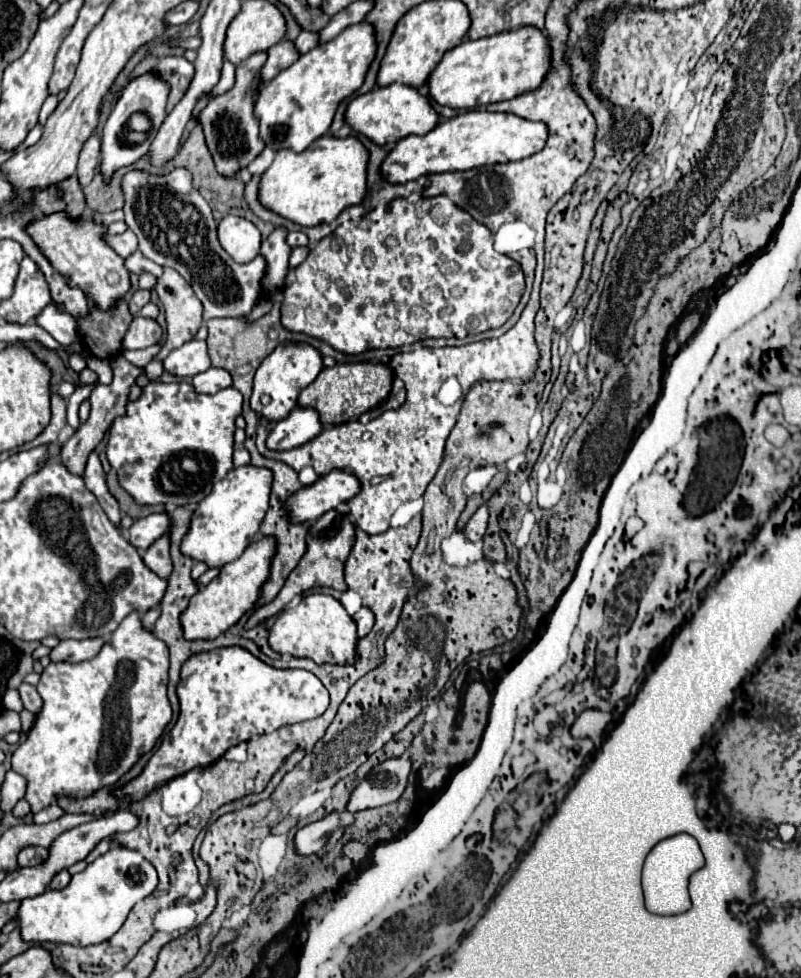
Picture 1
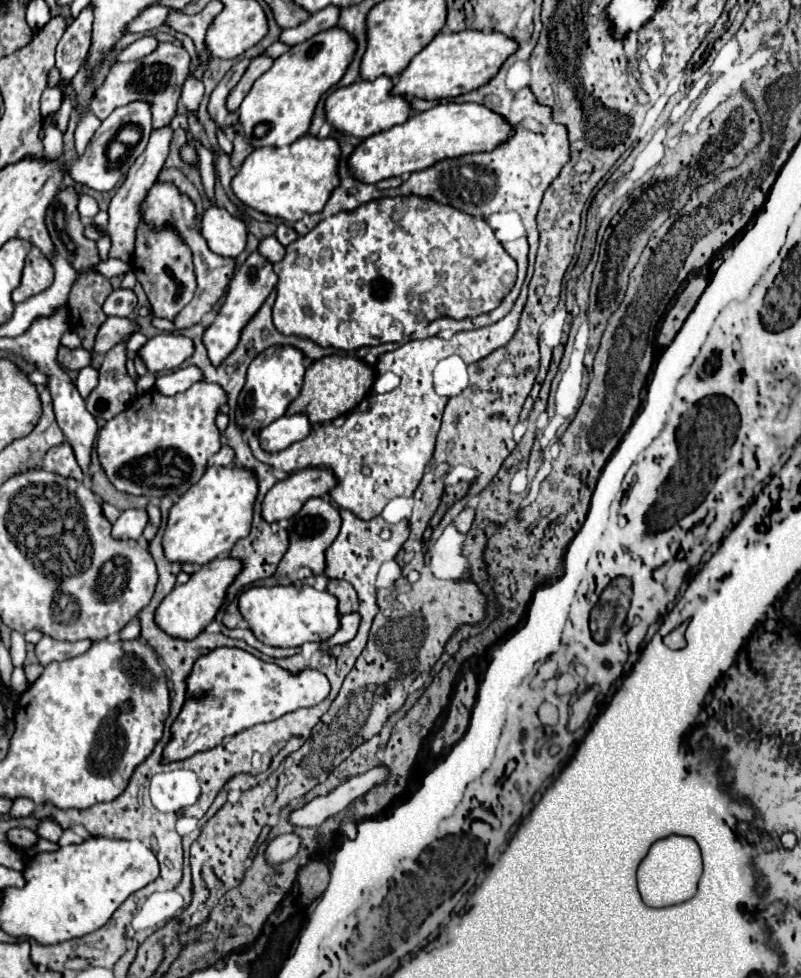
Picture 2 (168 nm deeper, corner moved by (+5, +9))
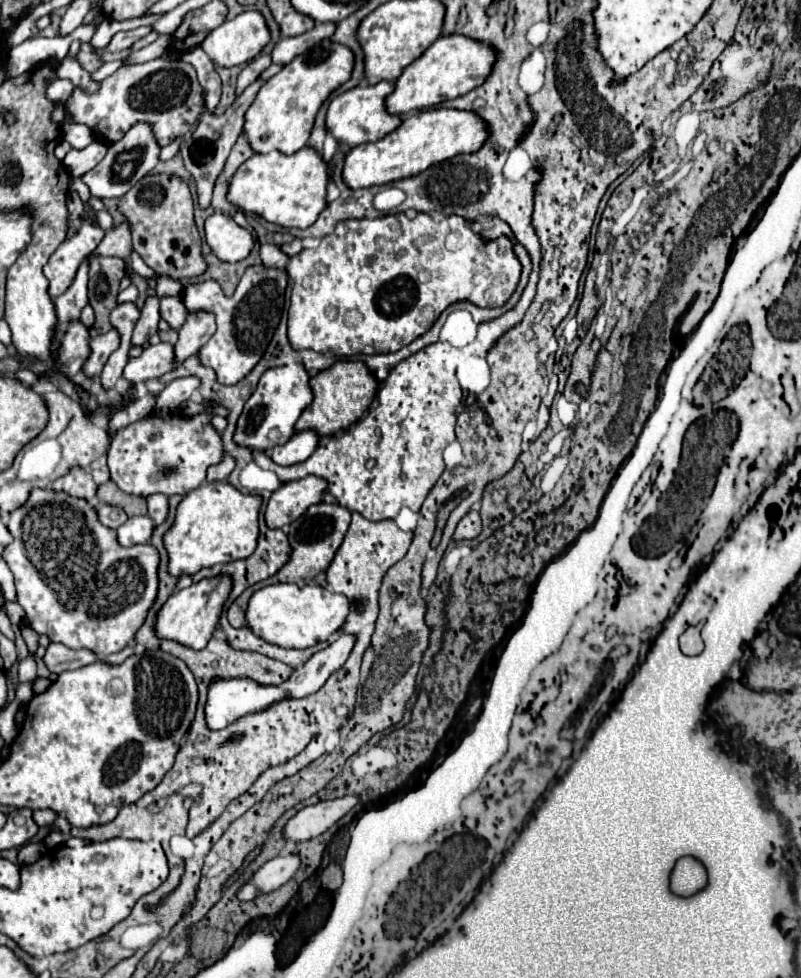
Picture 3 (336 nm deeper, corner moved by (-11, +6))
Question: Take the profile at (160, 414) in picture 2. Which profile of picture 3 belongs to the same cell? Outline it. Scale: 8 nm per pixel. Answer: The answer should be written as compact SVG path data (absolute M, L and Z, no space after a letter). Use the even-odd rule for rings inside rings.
M212 414L150 416L118 430L108 448L110 480L126 494L136 496L150 496L152 492L172 496L198 488L206 480L208 466L218 464L224 456L220 434L210 426L210 418Z

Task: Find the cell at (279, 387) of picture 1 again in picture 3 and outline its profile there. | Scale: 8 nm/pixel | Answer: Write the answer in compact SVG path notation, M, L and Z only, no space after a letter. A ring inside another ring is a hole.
M288 364L280 368L270 368L262 374L256 392L244 404L244 410L236 422L234 442L250 450L270 452L276 444L286 444L294 434L294 424L300 418L302 410L312 402L310 376L302 364Z

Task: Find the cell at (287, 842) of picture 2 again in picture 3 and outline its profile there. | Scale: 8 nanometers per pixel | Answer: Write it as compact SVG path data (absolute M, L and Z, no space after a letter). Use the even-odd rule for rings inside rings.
M282 854L270 862L266 862L262 868L258 868L252 878L240 886L236 892L238 900L254 900L260 894L268 894L272 890L278 890L284 886L298 870L300 860L296 860L294 854Z

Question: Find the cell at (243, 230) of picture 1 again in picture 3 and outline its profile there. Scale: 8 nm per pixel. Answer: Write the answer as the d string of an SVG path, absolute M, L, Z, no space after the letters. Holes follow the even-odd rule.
M214 212L206 218L204 240L210 246L212 254L224 262L244 260L254 246L252 234L222 212Z

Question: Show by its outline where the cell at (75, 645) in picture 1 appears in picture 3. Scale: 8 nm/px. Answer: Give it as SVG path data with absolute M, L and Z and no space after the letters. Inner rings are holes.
M50 644L42 660L50 672L60 674L64 670L76 670L86 664L92 664L96 662L96 656L92 656L92 652L88 650L72 650L64 644Z

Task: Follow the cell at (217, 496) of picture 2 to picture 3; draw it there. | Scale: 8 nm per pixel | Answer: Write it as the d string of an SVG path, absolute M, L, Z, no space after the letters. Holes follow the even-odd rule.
M204 482L192 492L188 492L176 508L174 524L164 534L164 548L168 550L168 574L180 578L182 574L196 574L200 568L226 564L232 560L248 558L256 550L256 536L258 536L258 510L260 510L260 496L242 494L228 482Z

